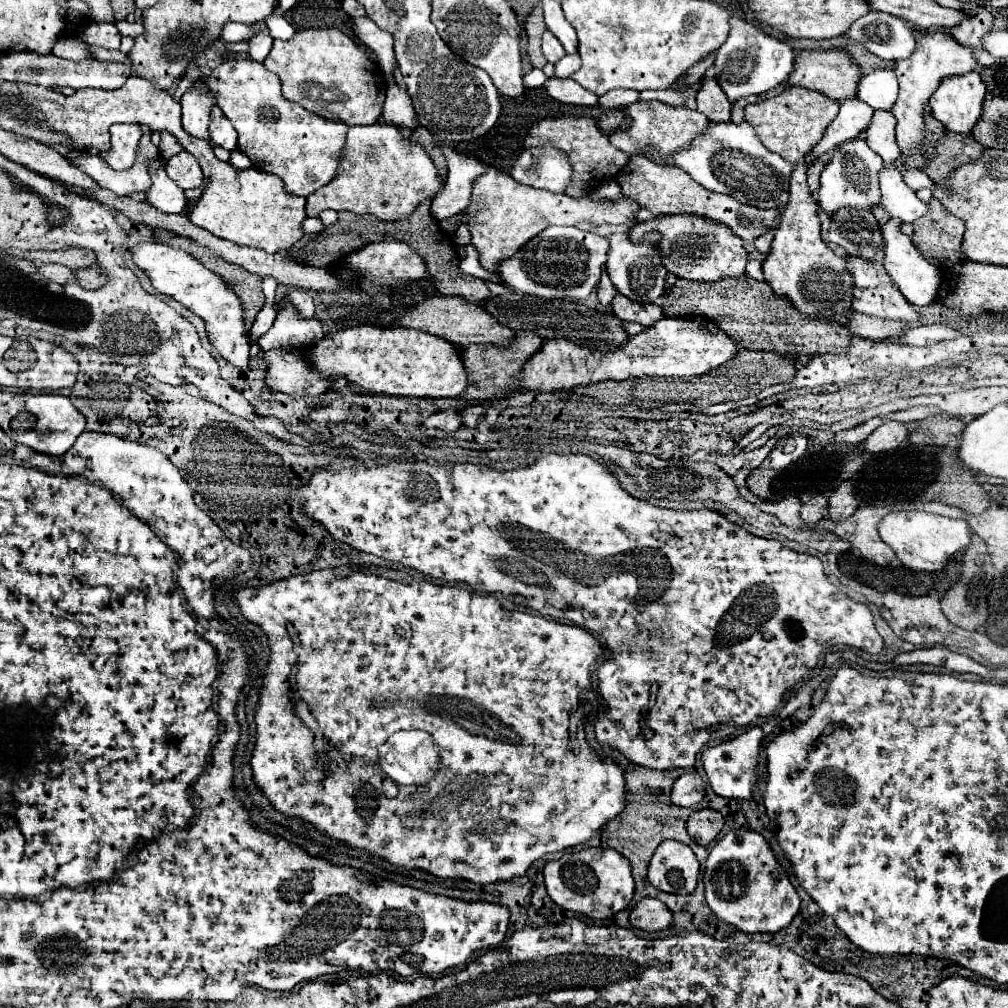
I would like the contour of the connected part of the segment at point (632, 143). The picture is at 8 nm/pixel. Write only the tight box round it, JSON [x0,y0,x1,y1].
[608,101,708,155]

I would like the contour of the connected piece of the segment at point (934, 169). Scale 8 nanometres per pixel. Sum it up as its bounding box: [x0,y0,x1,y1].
[920,131,984,183]

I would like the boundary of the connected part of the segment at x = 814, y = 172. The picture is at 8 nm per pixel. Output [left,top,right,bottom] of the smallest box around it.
[808,163,824,193]

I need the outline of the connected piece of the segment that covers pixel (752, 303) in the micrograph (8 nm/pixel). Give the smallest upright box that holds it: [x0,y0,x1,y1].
[662,275,852,355]

